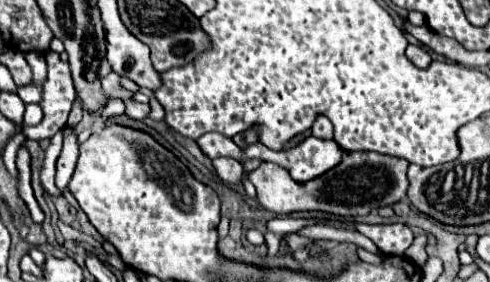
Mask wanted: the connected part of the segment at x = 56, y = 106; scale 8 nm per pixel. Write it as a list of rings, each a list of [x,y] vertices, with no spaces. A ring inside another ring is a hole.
[[[49,51],[45,55],[48,64],[48,74],[43,83],[43,121],[35,127],[23,127],[21,131],[27,135],[27,139],[51,139],[57,129],[61,129],[67,123],[67,115],[71,111],[71,103],[75,99],[73,79],[69,73],[69,65],[59,59],[57,53]]]

